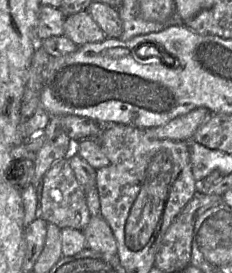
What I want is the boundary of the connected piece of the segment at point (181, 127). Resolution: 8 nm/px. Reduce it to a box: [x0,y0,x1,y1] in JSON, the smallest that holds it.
[144,107,211,141]

